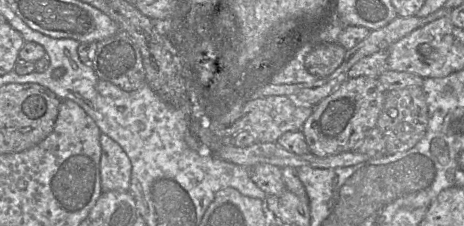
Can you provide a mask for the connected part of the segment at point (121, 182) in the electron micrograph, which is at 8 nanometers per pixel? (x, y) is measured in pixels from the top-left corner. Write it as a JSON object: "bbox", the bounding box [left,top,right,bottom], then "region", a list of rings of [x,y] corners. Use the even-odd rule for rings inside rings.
{"bbox":[100,132,132,191],"region":[[[102,132],[100,145],[102,191],[129,191],[132,170],[129,157],[117,142]]]}

